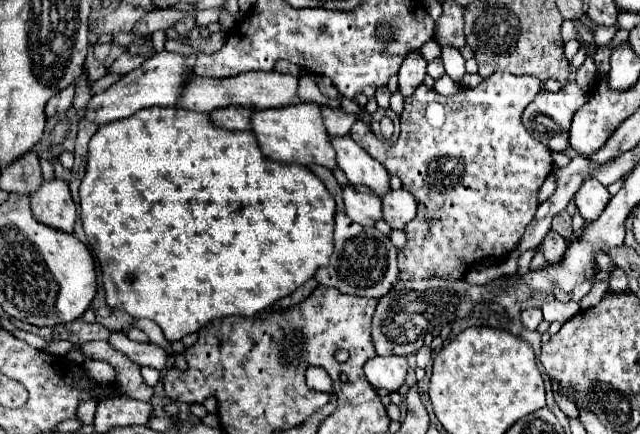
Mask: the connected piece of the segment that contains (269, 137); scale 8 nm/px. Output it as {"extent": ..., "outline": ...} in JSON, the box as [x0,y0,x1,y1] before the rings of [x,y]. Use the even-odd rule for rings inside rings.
{"extent":[251,103,335,169],"outline":[[[301,103],[295,107],[283,107],[283,109],[263,109],[251,113],[251,131],[257,137],[259,149],[265,157],[273,161],[283,163],[299,163],[299,165],[325,165],[333,169],[335,163],[335,151],[331,147],[331,137],[327,135],[323,127],[323,119],[319,115],[319,107],[315,103]]]}

